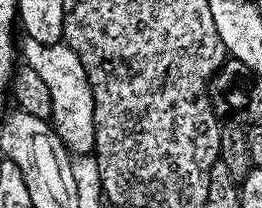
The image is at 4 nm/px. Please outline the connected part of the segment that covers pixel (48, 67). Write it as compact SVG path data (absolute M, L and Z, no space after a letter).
M25 37L22 42L23 61L42 76L47 91L50 92L52 115L50 125L73 155L91 155L94 144L94 98L90 92L90 80L82 60L63 41L54 44L39 42Z

